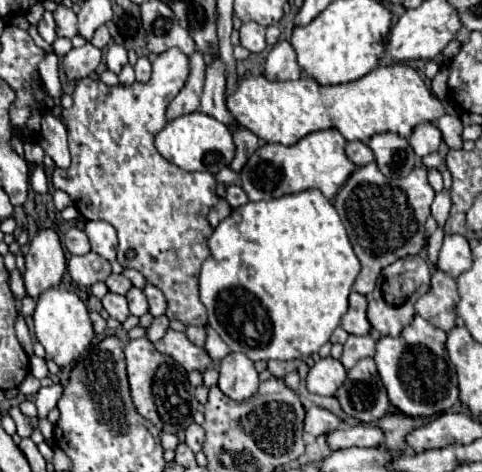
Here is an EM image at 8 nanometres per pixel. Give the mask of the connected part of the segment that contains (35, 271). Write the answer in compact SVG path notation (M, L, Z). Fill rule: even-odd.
M39 230L29 242L29 252L25 254L25 288L31 298L37 298L41 292L59 286L67 270L65 250L55 230Z

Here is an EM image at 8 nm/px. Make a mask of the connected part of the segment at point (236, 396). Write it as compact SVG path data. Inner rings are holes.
M241 352L227 354L221 360L219 372L221 372L219 388L231 400L237 400L237 402L247 400L259 388L259 374L257 374L253 362Z

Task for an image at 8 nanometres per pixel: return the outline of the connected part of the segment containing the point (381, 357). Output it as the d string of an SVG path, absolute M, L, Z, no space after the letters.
M415 316L411 326L407 326L401 336L383 336L377 342L375 364L379 376L387 388L391 404L399 408L403 414L427 418L447 412L457 402L457 372L453 362L449 360L445 340L447 334L441 328L429 324L421 316Z

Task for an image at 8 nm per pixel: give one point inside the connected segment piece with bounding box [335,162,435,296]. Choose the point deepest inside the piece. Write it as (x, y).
(384, 222)

